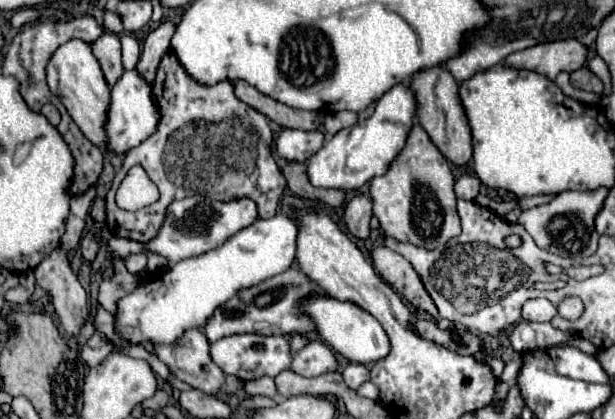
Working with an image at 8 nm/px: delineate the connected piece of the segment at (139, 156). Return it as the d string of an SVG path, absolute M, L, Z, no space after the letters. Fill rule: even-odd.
M173 52L165 54L165 60L161 60L159 68L157 68L157 78L153 82L153 100L157 104L159 110L159 124L157 130L145 140L141 142L137 148L129 150L125 154L123 166L121 170L115 174L113 186L107 192L107 228L113 236L121 236L121 238L133 238L137 242L149 242L161 228L163 218L165 218L165 210L173 200L183 200L189 194L199 194L199 196L207 196L211 200L221 200L221 202L231 202L237 198L251 198L259 208L261 208L261 218L273 218L277 214L277 206L279 200L285 194L285 178L281 176L281 170L275 164L275 158L271 156L271 128L269 128L269 120L259 114L257 110L253 110L251 106L247 106L245 102L241 102L235 94L233 94L233 84L231 82L219 82L215 86L203 86L199 82L195 82L185 68L179 64L179 60L175 58ZM165 90L165 102L159 102L159 92ZM141 164L147 172L147 176L155 182L155 186L161 192L161 198L147 206L141 208L137 212L125 212L119 210L113 194L119 186L119 182L123 180L123 174L135 166Z

